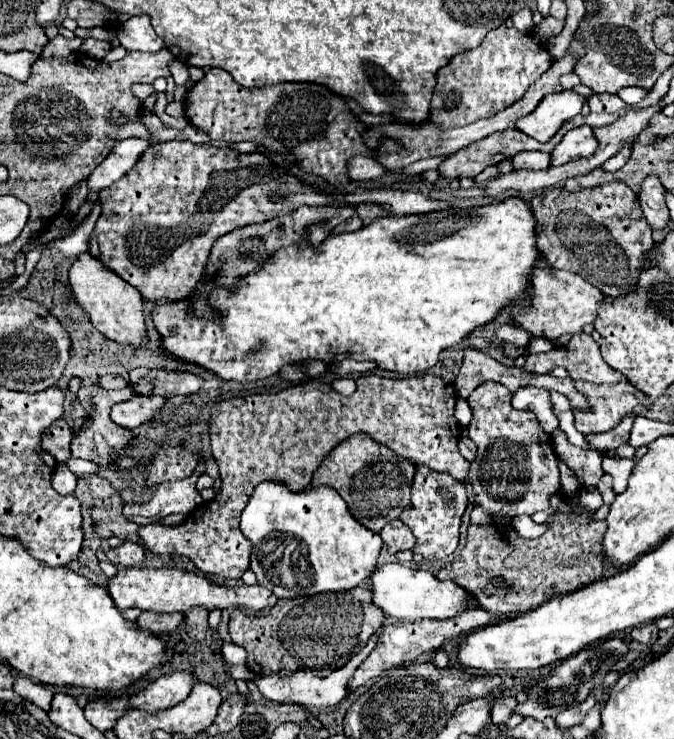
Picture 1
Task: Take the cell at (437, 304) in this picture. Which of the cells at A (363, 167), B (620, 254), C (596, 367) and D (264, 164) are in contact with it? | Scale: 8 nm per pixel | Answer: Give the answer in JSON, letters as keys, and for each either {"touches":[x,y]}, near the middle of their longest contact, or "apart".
{"A":"apart","B":{"touches":[536,231]},"C":"apart","D":{"touches":[174,301]}}

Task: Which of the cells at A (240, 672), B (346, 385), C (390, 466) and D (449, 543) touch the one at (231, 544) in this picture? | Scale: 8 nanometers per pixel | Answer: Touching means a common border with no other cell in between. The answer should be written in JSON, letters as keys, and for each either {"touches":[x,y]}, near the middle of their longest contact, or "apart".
{"A":"apart","B":{"touches":[339,392]},"C":{"touches":[369,437]},"D":{"touches":[441,471]}}

